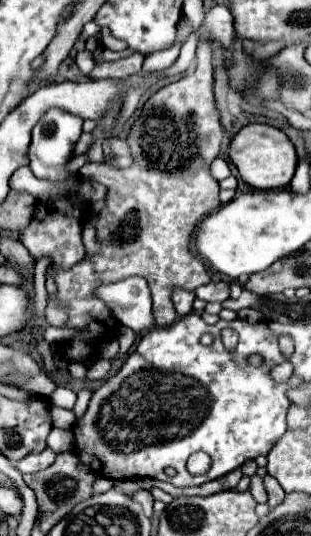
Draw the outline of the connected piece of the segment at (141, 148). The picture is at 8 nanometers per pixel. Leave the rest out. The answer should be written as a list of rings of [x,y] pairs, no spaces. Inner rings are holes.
[[[211,54],[197,58],[197,68],[193,74],[183,76],[181,80],[167,84],[159,88],[141,108],[139,118],[133,122],[127,144],[131,150],[133,164],[129,168],[113,168],[111,164],[85,164],[79,172],[87,178],[93,178],[107,186],[105,206],[97,214],[95,230],[97,230],[97,242],[99,242],[99,254],[85,256],[81,262],[77,262],[71,268],[61,266],[49,266],[47,276],[55,280],[57,294],[55,298],[63,300],[69,306],[69,322],[67,326],[75,330],[75,336],[67,342],[69,348],[63,350],[63,354],[71,362],[83,362],[95,352],[95,338],[109,338],[115,336],[119,322],[113,318],[113,314],[101,302],[91,296],[91,292],[99,284],[123,280],[127,276],[143,276],[149,284],[151,296],[153,296],[153,320],[157,326],[171,326],[177,320],[177,312],[171,302],[171,288],[179,286],[185,290],[195,290],[203,284],[211,282],[211,276],[205,270],[205,264],[199,256],[195,256],[189,250],[191,234],[197,228],[197,224],[217,210],[221,206],[219,200],[219,182],[211,176],[209,166],[217,158],[221,150],[221,138],[223,128],[219,124],[219,114],[215,112],[215,100],[213,100],[213,66],[211,66]],[[169,124],[177,126],[173,130],[179,130],[187,126],[189,138],[169,138]]]

